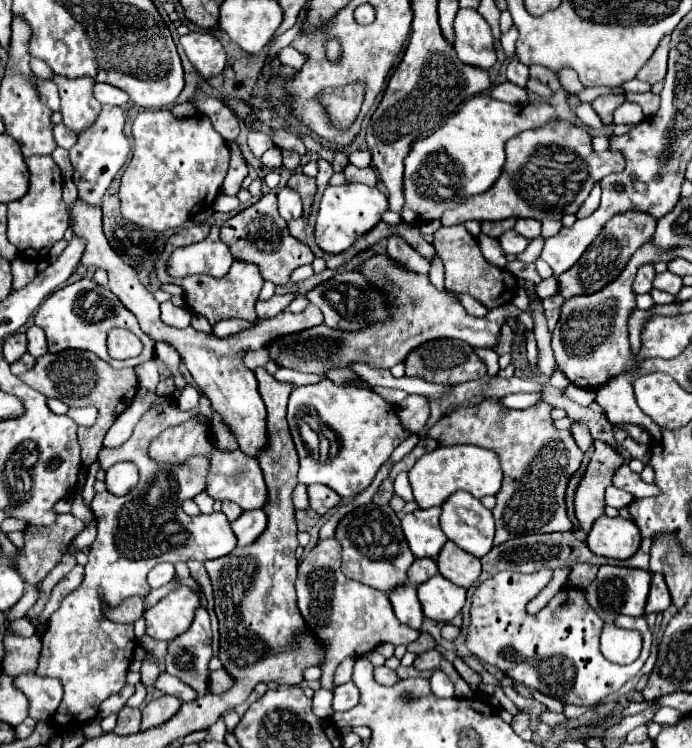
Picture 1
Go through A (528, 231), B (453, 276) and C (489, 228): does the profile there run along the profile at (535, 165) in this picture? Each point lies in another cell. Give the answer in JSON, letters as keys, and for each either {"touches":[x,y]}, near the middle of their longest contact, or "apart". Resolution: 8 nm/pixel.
{"A":{"touches":[529,218]},"B":{"touches":[452,224]},"C":{"touches":[499,219]}}

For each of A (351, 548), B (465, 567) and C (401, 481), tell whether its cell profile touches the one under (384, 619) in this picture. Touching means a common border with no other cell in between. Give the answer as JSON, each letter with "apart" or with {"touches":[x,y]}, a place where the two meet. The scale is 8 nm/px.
{"A":{"touches":[349,577]},"B":"apart","C":"apart"}

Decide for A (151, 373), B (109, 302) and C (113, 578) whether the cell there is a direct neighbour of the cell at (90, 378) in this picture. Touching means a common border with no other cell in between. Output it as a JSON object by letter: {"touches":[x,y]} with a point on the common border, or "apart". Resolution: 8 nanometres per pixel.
{"A":{"touches":[135,376]},"B":{"touches":[92,353]},"C":{"touches":[98,452]}}

